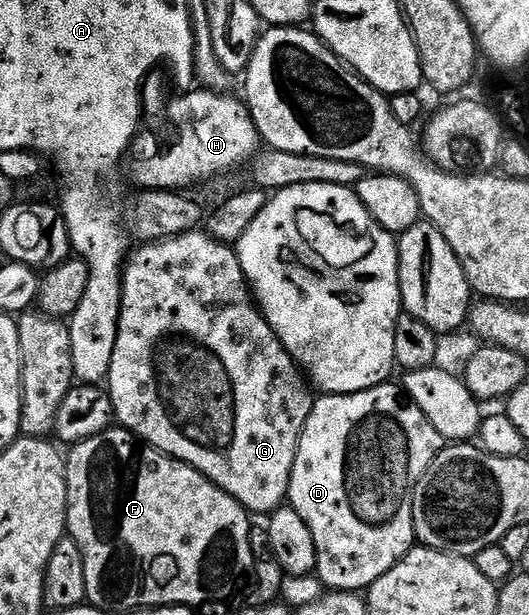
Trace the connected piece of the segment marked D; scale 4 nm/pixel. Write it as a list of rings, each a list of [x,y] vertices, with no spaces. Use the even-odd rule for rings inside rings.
[[[391,384],[373,386],[372,388],[361,390],[355,394],[327,394],[319,397],[317,401],[315,401],[312,412],[304,424],[302,435],[298,441],[298,447],[296,448],[296,460],[292,464],[292,476],[290,477],[290,493],[288,495],[288,502],[289,505],[294,507],[295,512],[304,520],[304,524],[308,524],[308,532],[312,532],[312,540],[316,540],[316,552],[318,553],[318,569],[316,571],[316,577],[322,581],[323,587],[330,592],[365,591],[376,580],[380,580],[380,576],[384,576],[384,572],[388,572],[391,568],[393,568],[394,565],[396,565],[396,563],[398,563],[398,561],[402,559],[403,556],[405,556],[415,545],[414,508],[416,505],[416,494],[414,498],[413,490],[417,488],[418,481],[420,481],[420,486],[423,479],[427,477],[428,471],[431,467],[433,467],[434,463],[437,462],[438,455],[441,454],[444,449],[444,440],[440,436],[440,432],[436,432],[436,428],[432,428],[432,424],[428,420],[428,416],[424,416],[424,412],[420,412],[419,407],[404,410],[404,404],[402,404],[402,402],[398,402],[398,398],[404,393],[403,387],[401,385],[390,385]],[[374,414],[388,414],[388,420],[402,420],[402,426],[404,426],[404,422],[406,422],[406,424],[408,424],[408,444],[406,444],[406,438],[404,438],[402,430],[398,430],[398,426],[394,426],[394,424],[398,424],[398,422],[388,422],[388,424],[386,424],[386,422],[378,422],[378,420],[372,420],[372,418],[374,418]],[[362,420],[372,420],[372,426],[374,426],[374,428],[380,428],[380,434],[374,434],[376,430],[372,430],[372,440],[374,440],[374,444],[376,444],[376,436],[378,436],[378,438],[380,438],[378,442],[380,442],[380,444],[386,444],[386,454],[380,450],[380,454],[374,454],[374,452],[372,452],[372,454],[358,454],[358,456],[354,454],[354,460],[350,460],[350,458],[346,460],[346,456],[344,456],[344,454],[346,454],[346,446],[348,446],[348,434],[350,434],[350,430],[352,430],[352,424],[360,424]],[[350,482],[354,482],[354,484],[362,484],[362,486],[358,486],[358,488],[364,488],[364,490],[346,490],[348,486],[344,486],[344,484],[350,484]],[[392,490],[396,490],[396,492],[394,492],[394,494],[396,494],[396,500],[394,500],[394,502],[390,500]]]

